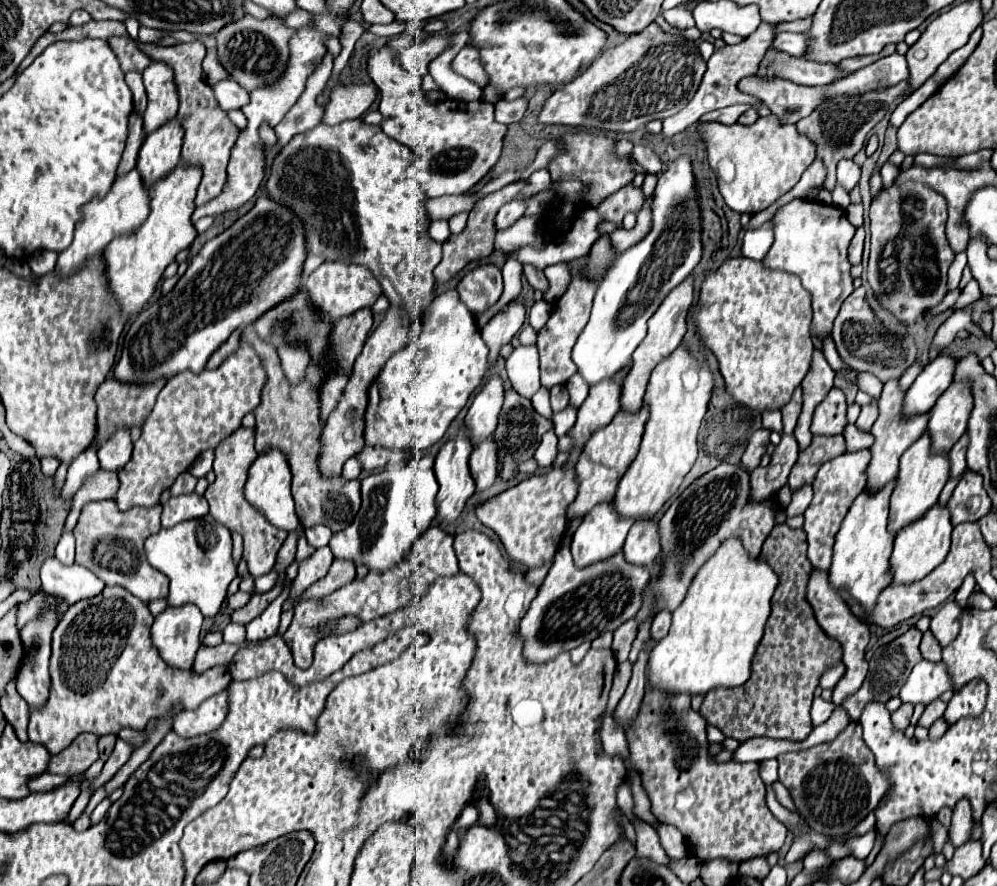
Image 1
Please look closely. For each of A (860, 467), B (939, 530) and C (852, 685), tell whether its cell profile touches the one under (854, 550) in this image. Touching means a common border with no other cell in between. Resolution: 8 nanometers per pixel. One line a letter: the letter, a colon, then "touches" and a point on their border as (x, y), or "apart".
A: touches (840, 527)
B: touches (890, 559)
C: touches (830, 583)

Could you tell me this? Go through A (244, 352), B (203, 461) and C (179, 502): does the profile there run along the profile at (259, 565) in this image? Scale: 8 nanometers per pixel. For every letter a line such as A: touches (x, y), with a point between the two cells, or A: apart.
A: touches (227, 436)
B: touches (214, 459)
C: touches (207, 503)

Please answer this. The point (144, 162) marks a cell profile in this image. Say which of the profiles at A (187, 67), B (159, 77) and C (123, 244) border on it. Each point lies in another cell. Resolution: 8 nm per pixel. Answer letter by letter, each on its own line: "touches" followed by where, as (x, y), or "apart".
A: touches (183, 137)
B: touches (160, 125)
C: touches (165, 174)

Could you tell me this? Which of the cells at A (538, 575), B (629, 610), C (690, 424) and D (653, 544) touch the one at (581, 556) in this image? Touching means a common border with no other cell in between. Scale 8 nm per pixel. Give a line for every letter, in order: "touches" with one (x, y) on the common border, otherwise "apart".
A: apart
B: touches (590, 563)
C: touches (620, 514)
D: touches (626, 535)

